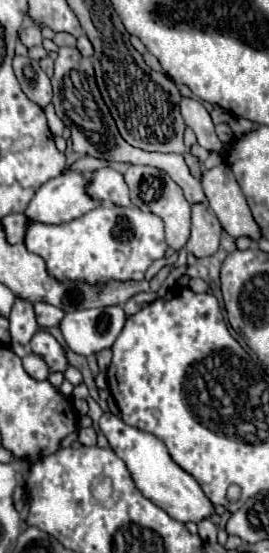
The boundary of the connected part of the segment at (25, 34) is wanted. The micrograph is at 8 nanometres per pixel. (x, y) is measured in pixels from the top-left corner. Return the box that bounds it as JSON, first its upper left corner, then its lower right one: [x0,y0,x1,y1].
[19,25,43,47]

